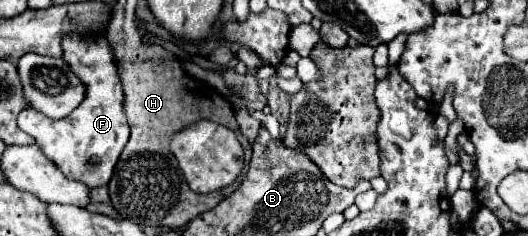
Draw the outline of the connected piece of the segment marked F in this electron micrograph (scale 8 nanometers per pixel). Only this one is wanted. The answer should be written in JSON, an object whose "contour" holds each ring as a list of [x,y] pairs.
{"contour":[[[106,35],[100,37],[68,37],[64,41],[64,57],[70,63],[70,69],[84,79],[88,95],[78,109],[64,119],[50,119],[38,111],[24,109],[18,115],[18,127],[36,139],[36,145],[50,157],[66,177],[84,181],[90,189],[108,185],[114,165],[128,143],[130,127],[122,109],[122,85],[116,79],[116,63],[112,61],[112,51],[108,49]]]}

